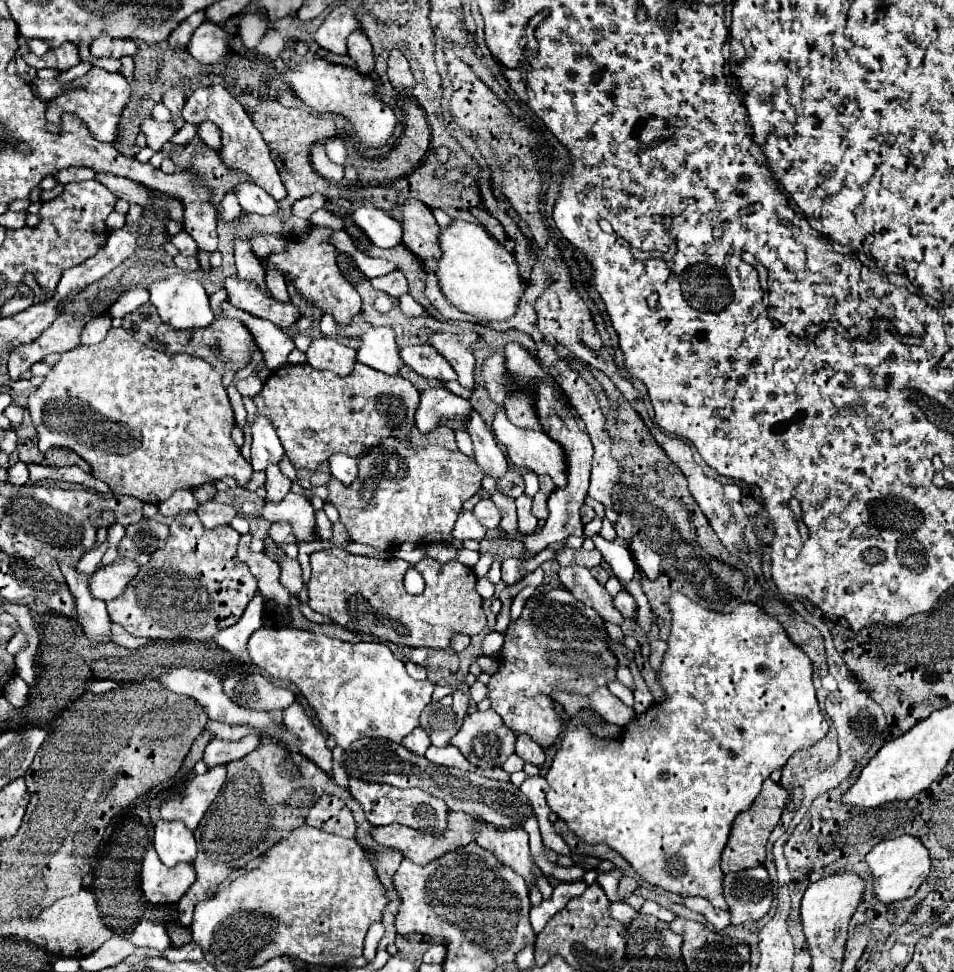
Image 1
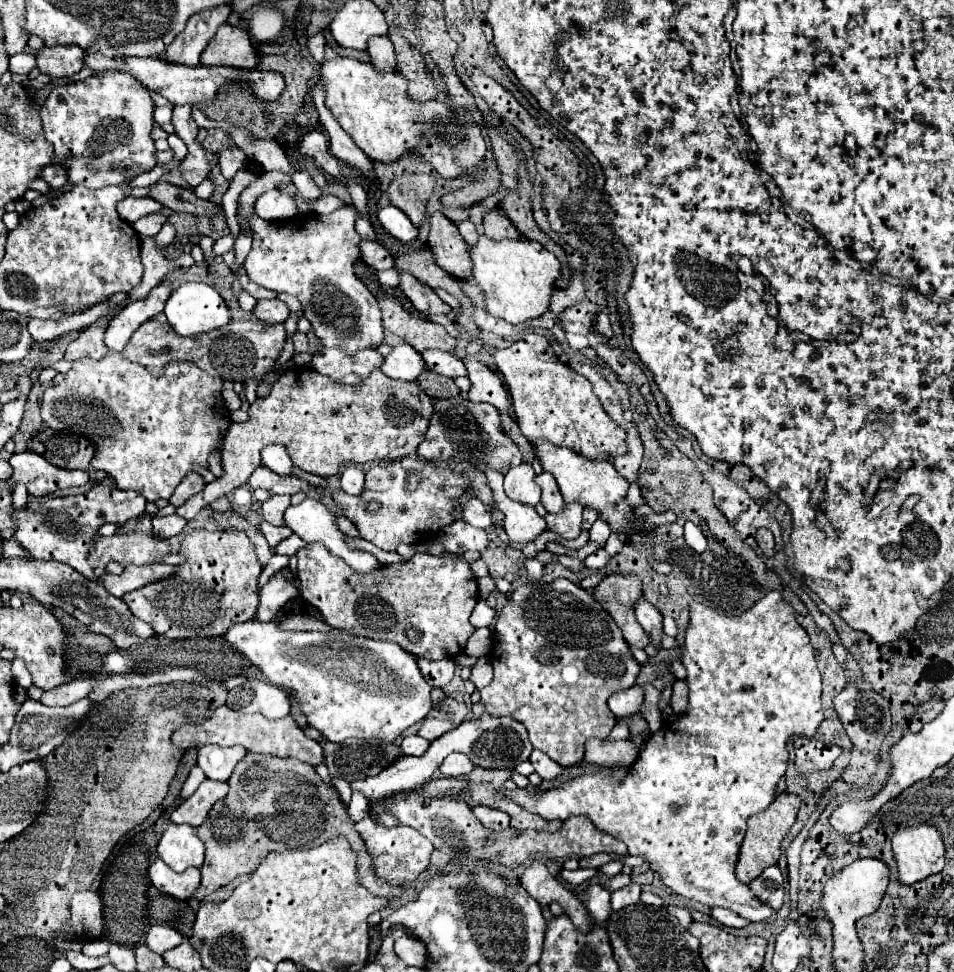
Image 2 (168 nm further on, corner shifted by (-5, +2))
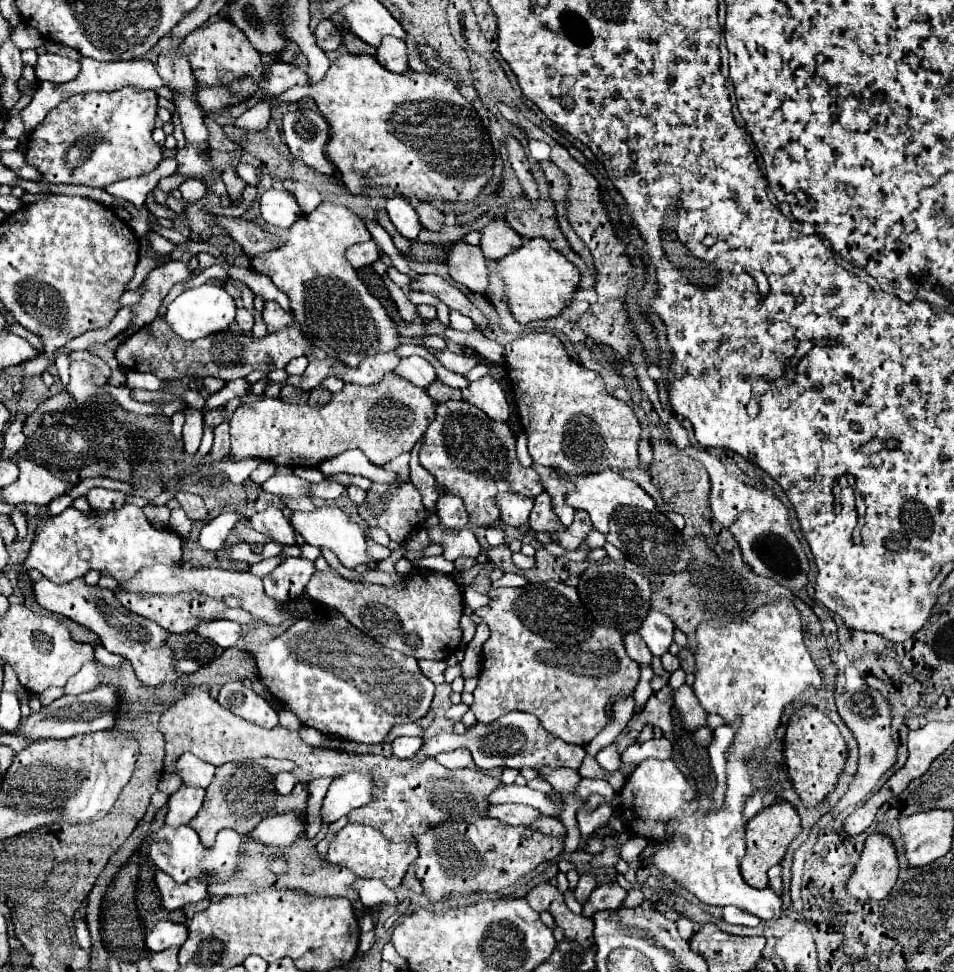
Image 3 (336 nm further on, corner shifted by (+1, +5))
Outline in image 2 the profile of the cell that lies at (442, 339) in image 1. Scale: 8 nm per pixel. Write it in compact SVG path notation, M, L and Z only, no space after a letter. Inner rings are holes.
M473 356L463 358L469 380L471 380L471 390L469 390L469 400L471 402L487 402L495 406L497 410L509 410L509 394L503 388L503 382L497 372L487 368L485 364L477 362Z

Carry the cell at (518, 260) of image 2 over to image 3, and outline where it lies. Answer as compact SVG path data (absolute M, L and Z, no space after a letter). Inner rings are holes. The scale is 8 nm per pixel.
M543 237L527 239L519 249L509 253L507 257L491 261L491 267L499 271L505 283L505 301L511 309L511 315L519 323L559 315L573 301L573 291L579 283L577 267L571 265L561 253L557 253Z

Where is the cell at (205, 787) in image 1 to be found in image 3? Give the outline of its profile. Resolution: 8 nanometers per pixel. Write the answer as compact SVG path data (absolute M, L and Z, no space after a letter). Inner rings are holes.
M183 785L177 793L173 793L169 797L169 803L167 803L169 811L167 811L165 823L169 827L189 823L199 813L203 801L205 801L205 789L203 787Z

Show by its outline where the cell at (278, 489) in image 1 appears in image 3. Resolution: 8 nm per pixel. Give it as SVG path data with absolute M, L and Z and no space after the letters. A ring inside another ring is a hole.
M269 503L263 511L253 515L249 521L255 531L269 533L273 541L279 541L283 545L295 545L295 531L275 503Z

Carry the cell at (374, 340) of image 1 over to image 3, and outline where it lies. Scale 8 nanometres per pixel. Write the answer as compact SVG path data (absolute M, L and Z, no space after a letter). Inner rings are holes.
M411 355L411 357L405 357L399 361L399 365L395 367L395 373L407 381L411 381L413 385L425 389L427 385L431 385L437 375L435 375L435 369L431 367L429 361L425 361L423 357L419 355Z

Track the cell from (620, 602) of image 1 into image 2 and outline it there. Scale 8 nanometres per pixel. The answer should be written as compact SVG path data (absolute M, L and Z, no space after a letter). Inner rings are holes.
M645 598L639 600L637 608L635 608L635 616L637 616L637 622L643 626L643 630L651 636L653 642L661 642L661 636L663 636L663 614L651 606Z

